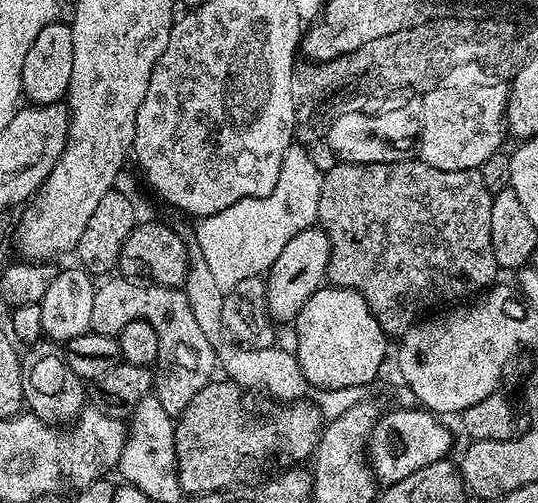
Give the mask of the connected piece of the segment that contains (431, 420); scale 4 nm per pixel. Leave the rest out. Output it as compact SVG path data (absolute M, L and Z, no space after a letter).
M423 406L396 407L394 411L378 417L369 441L369 463L375 471L376 481L383 486L409 478L409 474L421 470L421 466L448 459L450 452L447 451L451 448L451 432L434 412Z

